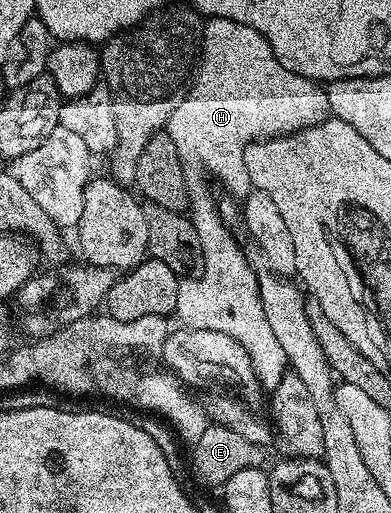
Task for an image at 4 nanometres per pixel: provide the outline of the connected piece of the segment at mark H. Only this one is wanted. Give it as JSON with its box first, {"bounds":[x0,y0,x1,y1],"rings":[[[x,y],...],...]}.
{"bounds":[165,19,329,390],"rings":[[[208,19],[203,25],[203,55],[199,61],[199,66],[195,74],[194,81],[187,96],[181,102],[181,106],[177,106],[177,110],[173,110],[173,114],[169,118],[165,131],[173,138],[173,146],[177,146],[177,154],[181,154],[181,162],[183,168],[187,172],[187,187],[191,189],[191,202],[189,205],[189,219],[192,226],[197,230],[197,238],[201,238],[201,254],[205,258],[205,270],[196,280],[180,279],[179,289],[177,290],[177,306],[174,315],[179,316],[178,323],[184,328],[192,328],[193,330],[217,330],[221,334],[229,334],[234,336],[235,340],[241,344],[249,354],[251,359],[251,367],[255,370],[258,383],[265,386],[264,389],[270,390],[277,386],[277,382],[281,382],[281,378],[288,371],[289,363],[285,350],[281,348],[281,342],[277,342],[277,338],[273,334],[272,327],[269,326],[269,318],[265,316],[265,310],[261,304],[261,294],[259,293],[259,278],[256,269],[251,269],[251,264],[247,261],[247,256],[243,253],[243,248],[237,241],[231,237],[232,229],[226,220],[223,219],[220,209],[215,209],[215,200],[211,197],[211,192],[207,189],[207,184],[199,175],[202,172],[208,172],[215,180],[220,180],[225,187],[231,192],[240,192],[240,194],[248,191],[251,179],[245,170],[245,150],[249,145],[261,141],[271,140],[273,137],[287,135],[289,133],[299,132],[301,129],[307,129],[309,126],[319,124],[322,120],[328,119],[329,109],[327,106],[327,93],[314,80],[307,80],[304,76],[298,76],[293,71],[288,70],[283,63],[280,62],[276,55],[273,54],[271,43],[264,38],[256,28],[245,26],[244,23],[233,22],[232,20]]]}

